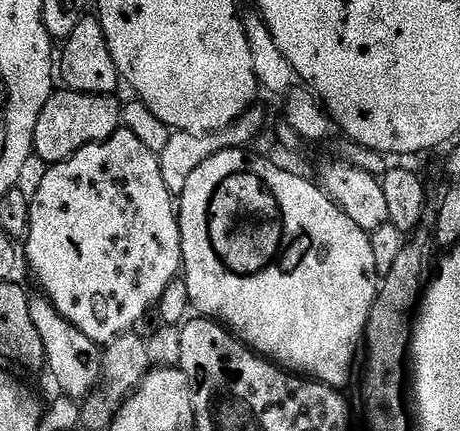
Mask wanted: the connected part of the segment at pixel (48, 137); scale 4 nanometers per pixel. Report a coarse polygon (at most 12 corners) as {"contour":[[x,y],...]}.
{"contour":[[57,89],[46,100],[34,154],[44,164],[106,140],[122,102]]}

